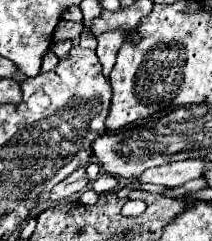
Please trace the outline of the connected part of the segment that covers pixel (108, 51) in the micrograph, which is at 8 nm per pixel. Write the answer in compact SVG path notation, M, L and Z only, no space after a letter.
M109 30L97 38L97 42L99 42L97 44L97 56L99 56L99 62L103 64L105 76L109 76L109 72L115 64L117 52L119 52L121 44L125 42L125 34L127 34L127 30Z

